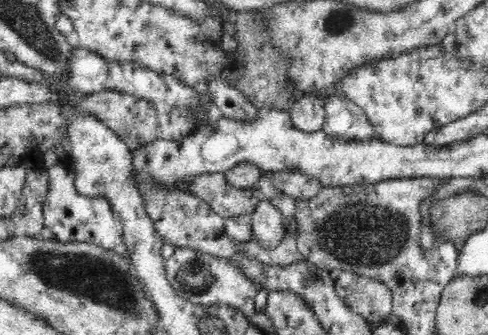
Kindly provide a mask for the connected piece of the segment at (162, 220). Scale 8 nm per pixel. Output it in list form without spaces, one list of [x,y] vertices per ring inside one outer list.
[[[132,166],[129,176],[132,177],[132,184],[136,185],[136,192],[144,204],[145,214],[153,221],[157,237],[163,243],[220,257],[230,262],[232,266],[236,266],[237,270],[240,270],[250,283],[256,285],[258,290],[268,290],[267,284],[272,280],[272,276],[268,275],[268,266],[248,256],[244,252],[244,242],[232,239],[232,235],[228,235],[228,218],[216,213],[214,208],[199,196],[178,189],[175,183],[163,182],[142,167]]]

